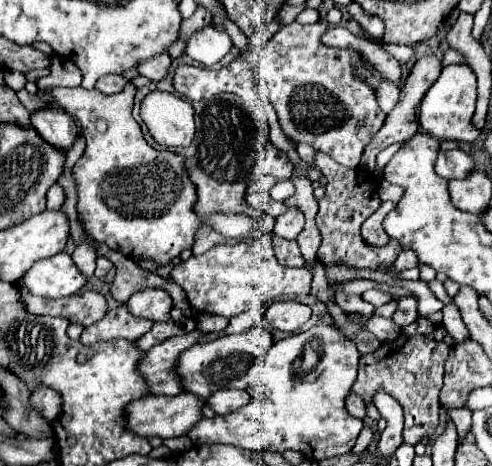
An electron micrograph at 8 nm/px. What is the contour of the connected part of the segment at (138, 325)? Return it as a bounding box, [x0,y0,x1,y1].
[80,304,152,346]

